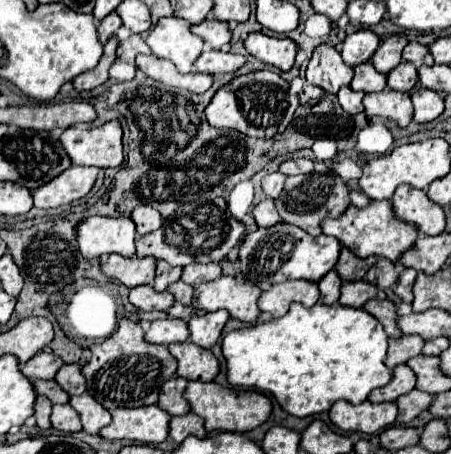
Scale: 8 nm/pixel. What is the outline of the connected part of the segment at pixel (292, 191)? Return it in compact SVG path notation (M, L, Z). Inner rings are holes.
M308 158L286 160L286 162L280 164L278 170L280 172L264 176L262 190L270 198L278 198L278 194L282 194L276 200L276 206L278 206L278 212L282 216L282 222L290 222L294 226L300 226L302 230L306 230L312 236L320 236L322 234L322 228L320 228L322 220L338 218L350 206L350 188L344 184L344 180L334 172L330 172L330 174L314 172L314 162L308 160ZM294 174L300 174L300 176L294 176ZM282 186L284 186L284 192L282 192Z

